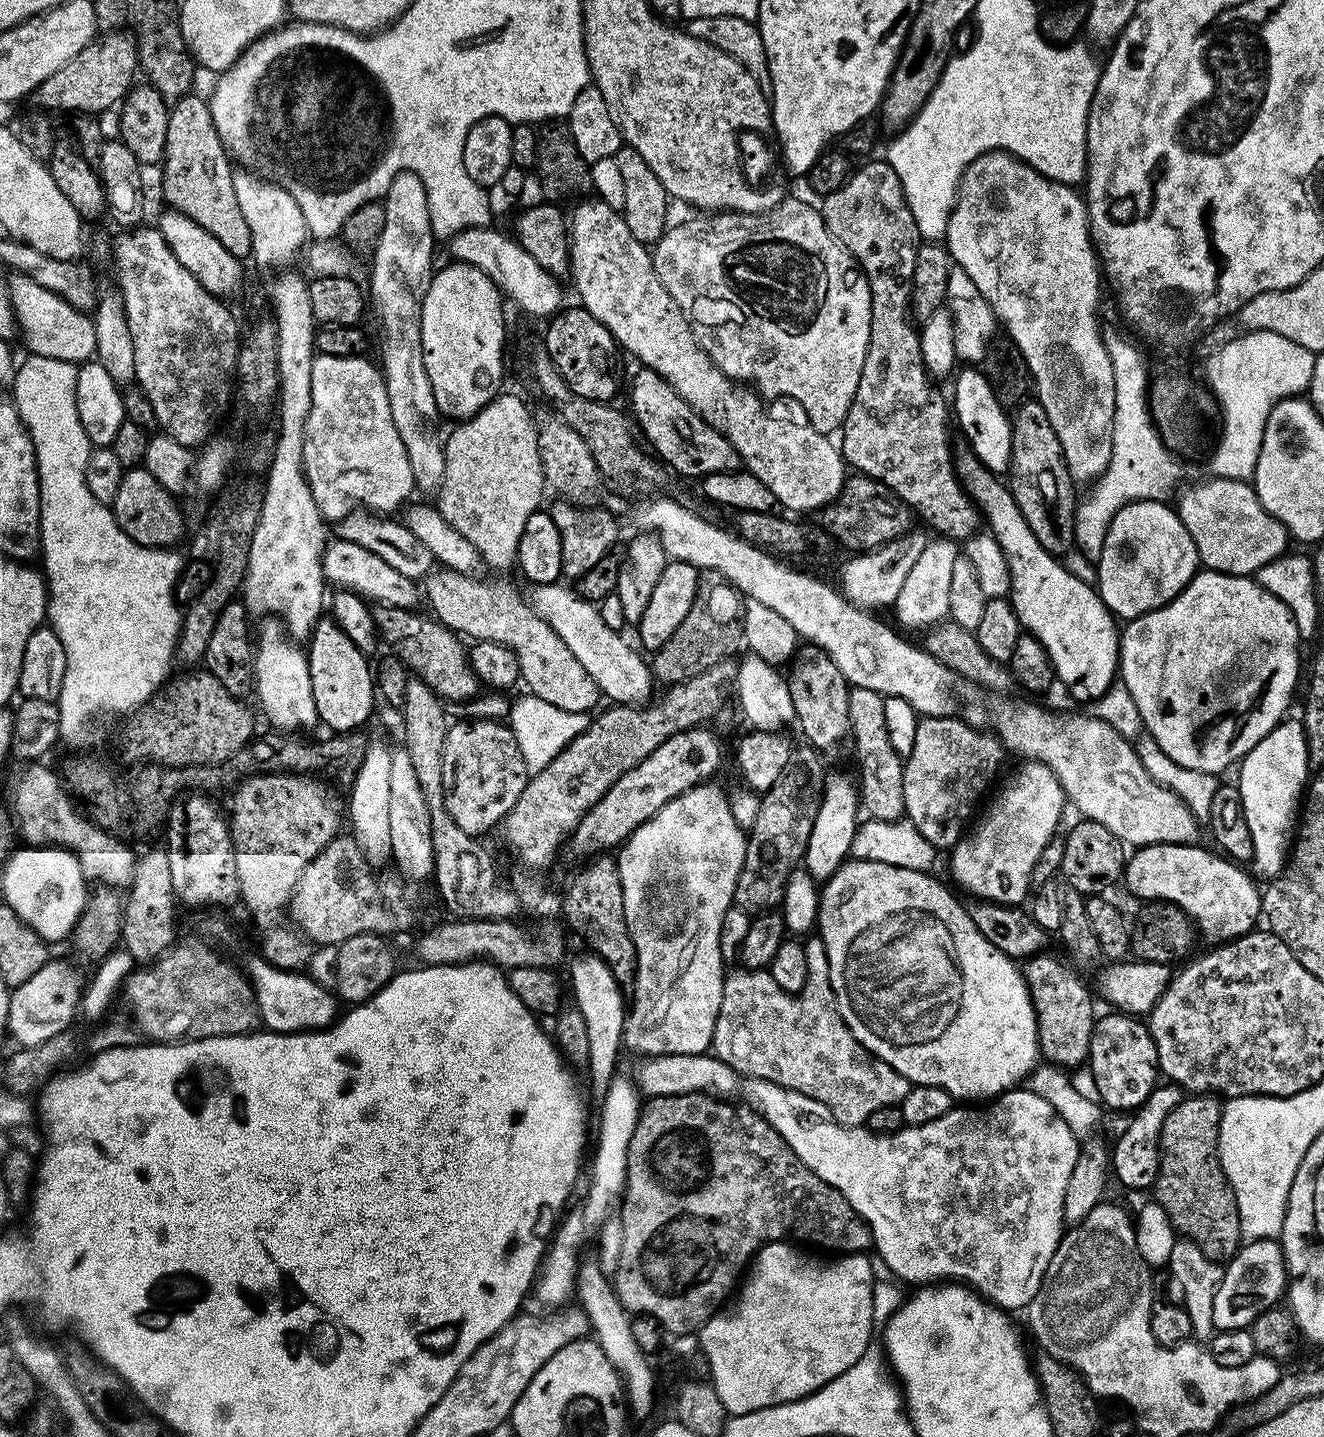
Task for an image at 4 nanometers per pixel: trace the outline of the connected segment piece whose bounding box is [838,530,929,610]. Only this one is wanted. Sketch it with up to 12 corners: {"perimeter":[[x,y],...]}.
{"perimeter":[[916,531],[853,555],[838,586],[865,610],[891,607],[929,541]]}

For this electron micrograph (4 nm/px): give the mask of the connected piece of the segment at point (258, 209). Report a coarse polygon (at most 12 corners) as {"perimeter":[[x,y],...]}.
{"perimeter":[[251,170],[232,181],[252,256],[272,268],[309,243],[298,202]]}

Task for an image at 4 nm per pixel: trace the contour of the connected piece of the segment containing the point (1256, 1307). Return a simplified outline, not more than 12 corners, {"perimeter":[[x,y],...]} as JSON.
{"perimeter":[[1276,1240],[1245,1243],[1214,1294],[1216,1332],[1251,1329],[1285,1299]]}

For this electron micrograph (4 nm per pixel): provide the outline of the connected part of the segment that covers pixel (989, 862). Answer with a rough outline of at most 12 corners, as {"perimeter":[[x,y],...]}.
{"perimeter":[[1030,760],[950,852],[973,897],[1020,906],[1064,791]]}

